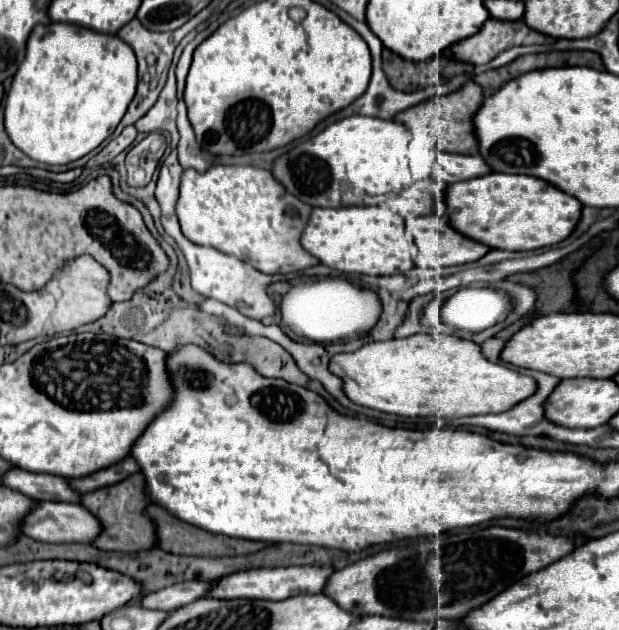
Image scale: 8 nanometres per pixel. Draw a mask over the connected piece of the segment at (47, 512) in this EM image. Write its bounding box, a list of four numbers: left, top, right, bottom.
[22,501,102,543]

